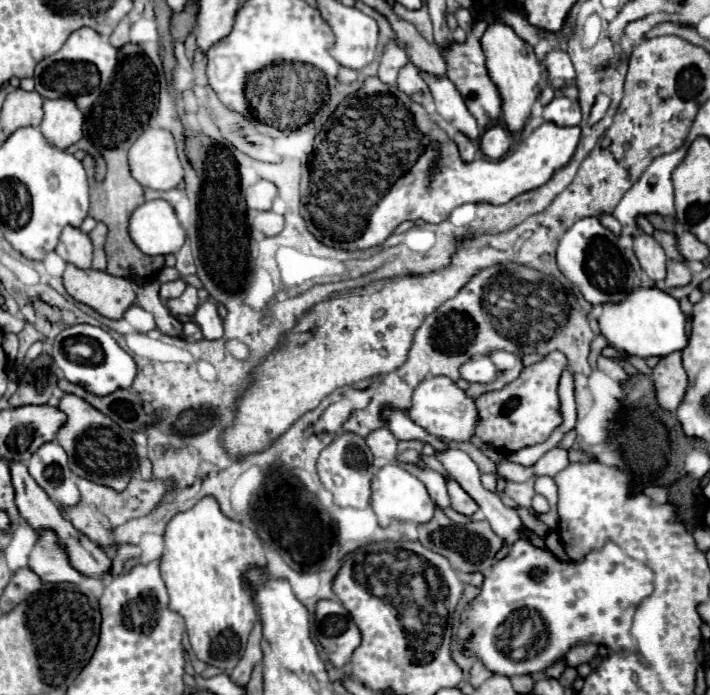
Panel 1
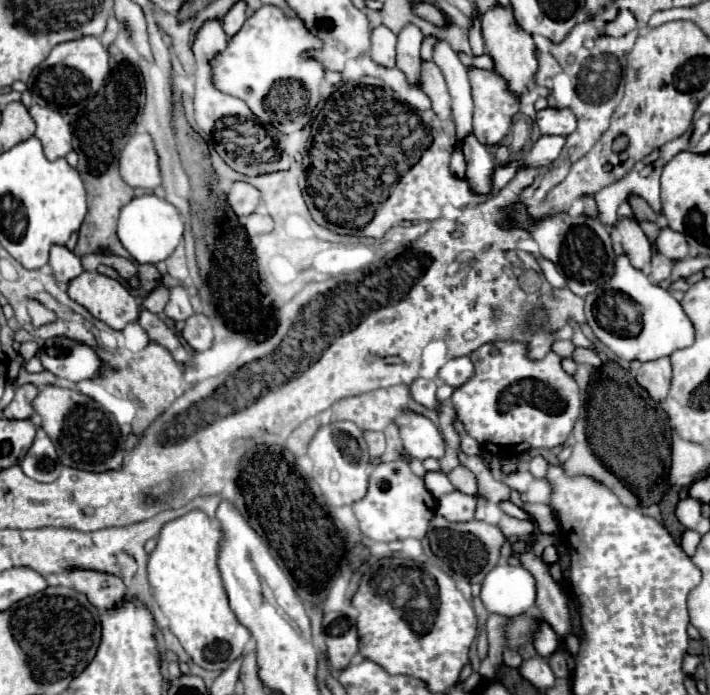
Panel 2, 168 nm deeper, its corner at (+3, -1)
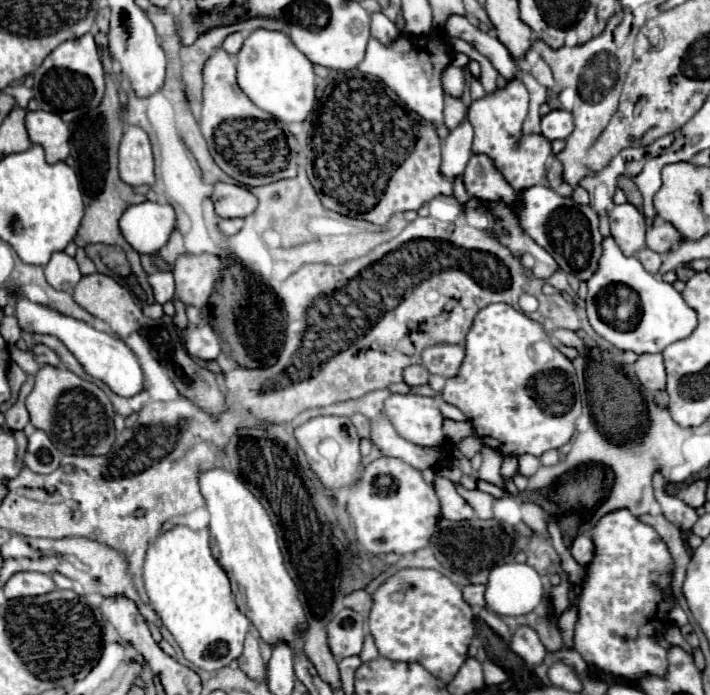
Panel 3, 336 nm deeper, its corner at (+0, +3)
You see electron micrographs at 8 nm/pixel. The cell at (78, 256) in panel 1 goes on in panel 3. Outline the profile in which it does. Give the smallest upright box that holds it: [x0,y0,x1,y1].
[46,252,80,290]

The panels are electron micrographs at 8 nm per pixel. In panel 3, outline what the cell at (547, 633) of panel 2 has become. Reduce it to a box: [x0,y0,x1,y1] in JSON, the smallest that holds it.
[570,534,596,566]

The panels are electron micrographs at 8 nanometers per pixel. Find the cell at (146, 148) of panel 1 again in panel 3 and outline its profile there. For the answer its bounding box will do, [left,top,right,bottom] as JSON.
[118,126,154,186]

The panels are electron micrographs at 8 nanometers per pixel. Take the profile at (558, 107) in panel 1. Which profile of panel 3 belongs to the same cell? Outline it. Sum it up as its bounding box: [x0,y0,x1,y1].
[542,110,572,140]

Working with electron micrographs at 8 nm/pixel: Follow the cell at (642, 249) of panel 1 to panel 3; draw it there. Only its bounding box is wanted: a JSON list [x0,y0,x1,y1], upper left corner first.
[610,204,646,256]

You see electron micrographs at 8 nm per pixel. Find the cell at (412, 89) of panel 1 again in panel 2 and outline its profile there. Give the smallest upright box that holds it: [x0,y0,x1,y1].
[397,26,423,86]

